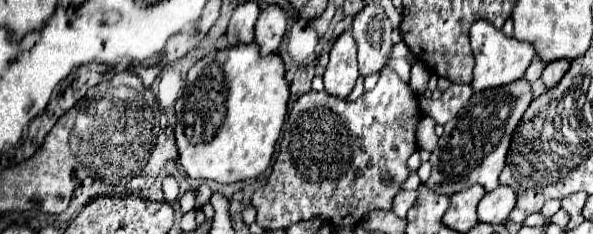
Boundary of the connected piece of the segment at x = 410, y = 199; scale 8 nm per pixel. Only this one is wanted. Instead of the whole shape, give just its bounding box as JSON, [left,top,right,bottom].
[393,190,417,218]

